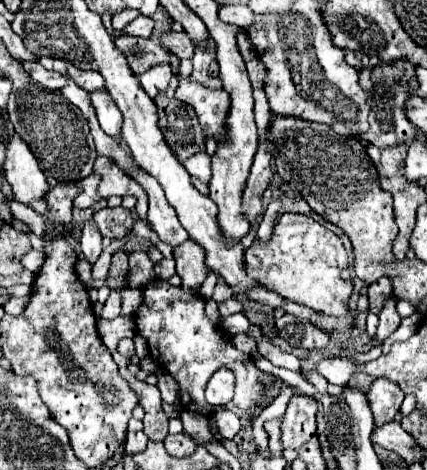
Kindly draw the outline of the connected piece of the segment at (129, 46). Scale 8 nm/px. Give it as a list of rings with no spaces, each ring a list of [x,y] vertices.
[[[121,36],[115,38],[115,44],[127,56],[129,68],[135,74],[143,74],[155,64],[169,64],[169,52],[157,46],[149,38],[135,38],[135,36]]]

